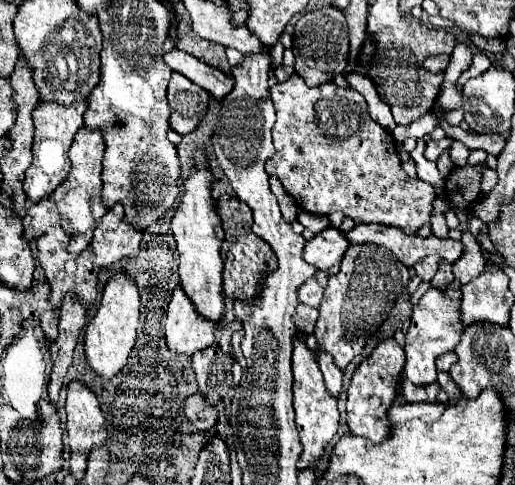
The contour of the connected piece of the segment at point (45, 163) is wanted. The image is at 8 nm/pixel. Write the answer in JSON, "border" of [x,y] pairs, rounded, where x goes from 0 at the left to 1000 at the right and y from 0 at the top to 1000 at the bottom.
{"border":[[[155,204],[136,216],[113,216],[101,208],[78,208],[74,221],[62,229],[62,249],[66,249],[66,299],[62,299],[62,340],[47,357],[47,398],[62,419],[74,419],[78,410],[93,406],[101,390],[109,390],[132,361],[136,353],[136,328],[132,311],[140,299],[140,287],[159,262],[159,233],[167,229],[171,212],[167,204]]]}

